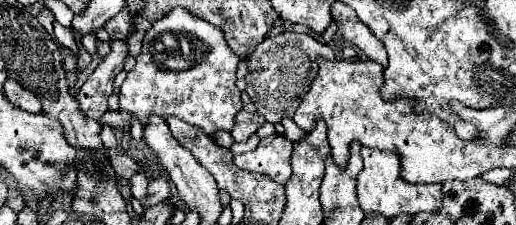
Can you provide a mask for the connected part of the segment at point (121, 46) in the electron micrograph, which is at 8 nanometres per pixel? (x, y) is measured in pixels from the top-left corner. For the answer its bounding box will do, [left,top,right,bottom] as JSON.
[76,21,136,121]

